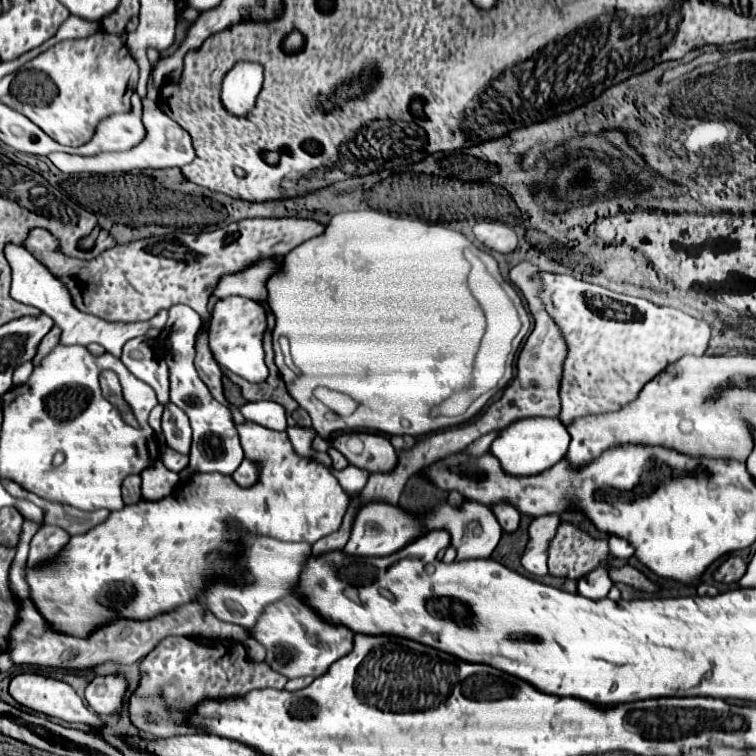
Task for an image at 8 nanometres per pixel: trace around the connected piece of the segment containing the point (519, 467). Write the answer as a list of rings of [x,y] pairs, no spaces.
[[[524,418],[500,432],[500,436],[492,442],[490,452],[498,458],[502,469],[514,476],[534,476],[552,468],[558,460],[562,460],[568,452],[570,434],[566,426],[558,418]]]

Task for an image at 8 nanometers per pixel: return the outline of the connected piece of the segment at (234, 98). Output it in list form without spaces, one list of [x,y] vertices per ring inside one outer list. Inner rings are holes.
[[[236,62],[222,80],[222,104],[232,116],[248,116],[256,106],[264,80],[264,68],[258,62]]]

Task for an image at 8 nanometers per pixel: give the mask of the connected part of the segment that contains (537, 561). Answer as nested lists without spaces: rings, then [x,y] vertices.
[[[540,516],[534,518],[528,526],[528,544],[522,554],[522,566],[536,576],[548,574],[546,558],[548,558],[548,546],[556,534],[556,528],[560,524],[558,516]]]

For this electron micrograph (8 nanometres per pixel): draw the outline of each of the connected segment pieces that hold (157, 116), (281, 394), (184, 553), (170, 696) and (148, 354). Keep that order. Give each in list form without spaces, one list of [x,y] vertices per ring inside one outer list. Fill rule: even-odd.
[[[142,98],[144,102],[144,126],[146,126],[146,138],[126,150],[126,152],[106,152],[106,154],[96,154],[96,156],[74,156],[74,154],[64,154],[64,152],[52,152],[48,154],[48,158],[52,160],[52,164],[66,172],[66,174],[80,174],[80,172],[88,172],[88,174],[108,174],[108,172],[132,172],[132,170],[142,170],[142,168],[172,168],[172,166],[186,166],[194,160],[194,148],[192,148],[192,138],[190,134],[176,124],[166,112],[162,112],[162,108],[158,106],[158,102],[150,100],[150,98]]]
[[[276,364],[268,366],[270,368],[270,376],[260,382],[260,384],[250,384],[246,382],[244,378],[238,378],[238,376],[232,376],[232,382],[236,382],[240,388],[242,388],[242,396],[248,400],[248,402],[258,402],[258,400],[272,400],[272,402],[278,402],[282,404],[286,410],[288,410],[288,426],[294,426],[296,422],[290,418],[290,412],[298,406],[298,402],[288,394],[286,390],[286,384],[280,376],[280,370],[276,368]]]
[[[244,420],[236,424],[244,456],[254,460],[260,468],[256,484],[242,488],[231,476],[214,474],[192,474],[190,482],[180,482],[176,490],[158,502],[136,502],[122,510],[110,512],[110,516],[94,526],[90,532],[72,536],[70,544],[60,552],[58,558],[44,566],[28,570],[28,584],[32,600],[42,616],[58,630],[72,636],[88,636],[98,624],[114,620],[114,616],[126,616],[134,620],[144,620],[156,616],[158,612],[170,612],[186,602],[190,602],[202,582],[210,576],[220,576],[230,570],[230,552],[238,550],[238,540],[234,538],[228,520],[236,520],[242,528],[254,534],[264,534],[282,542],[308,542],[324,538],[336,532],[348,510],[350,496],[342,490],[332,470],[316,460],[298,456],[286,430],[272,430],[256,422]]]
[[[168,636],[162,640],[140,664],[142,670],[142,682],[138,686],[136,696],[130,698],[130,718],[132,724],[146,732],[150,738],[170,738],[180,734],[194,734],[194,728],[186,726],[184,722],[184,710],[190,710],[204,698],[226,698],[226,696],[242,696],[254,688],[276,688],[282,690],[286,680],[284,676],[278,676],[272,668],[266,668],[266,662],[250,662],[246,656],[246,650],[242,644],[234,642],[218,642],[214,646],[202,646],[196,638],[184,638],[184,636]]]
[[[146,336],[128,340],[124,344],[124,352],[120,358],[126,368],[140,380],[144,380],[146,384],[150,384],[156,390],[158,402],[162,406],[170,404],[168,398],[168,368],[166,362],[162,360],[162,356],[156,352],[154,342]]]

